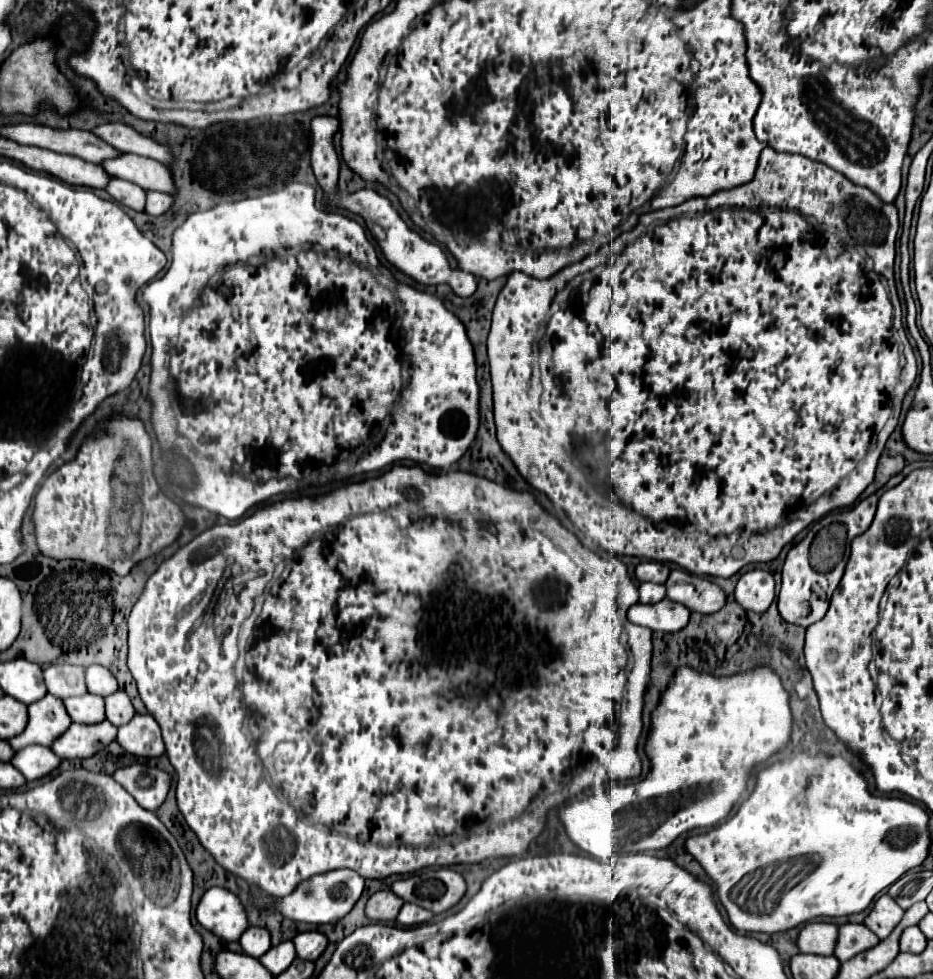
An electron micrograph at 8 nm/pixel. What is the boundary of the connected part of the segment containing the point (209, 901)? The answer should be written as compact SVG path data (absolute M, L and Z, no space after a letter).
M211 888L203 894L197 920L225 942L237 942L249 926L241 900L225 888Z

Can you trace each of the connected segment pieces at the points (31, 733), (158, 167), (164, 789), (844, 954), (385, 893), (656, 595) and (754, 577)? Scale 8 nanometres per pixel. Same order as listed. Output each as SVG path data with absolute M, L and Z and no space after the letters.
M47 694L45 698L29 704L29 724L23 734L9 740L15 750L23 750L25 746L39 744L51 746L71 724L71 718L65 710L63 700Z
M121 154L115 160L103 162L103 168L121 180L129 180L145 190L157 190L165 194L173 194L175 182L173 182L173 172L161 162L155 162L145 156L137 154Z
M145 764L119 768L113 778L139 802L139 806L151 812L155 812L165 802L171 788L171 776L167 772Z
M843 924L843 926L839 926L835 958L839 962L847 962L853 956L857 956L877 944L879 944L879 938L865 924Z
M379 890L369 898L365 914L367 914L367 918L377 920L377 922L391 922L397 918L403 904L405 904L405 900L399 898L397 894L393 894L391 890Z
M643 582L639 586L639 596L641 596L641 604L655 604L659 600L665 598L665 586L663 584L651 584L651 582Z
M767 570L745 572L735 588L735 600L751 612L765 612L775 600L775 580Z

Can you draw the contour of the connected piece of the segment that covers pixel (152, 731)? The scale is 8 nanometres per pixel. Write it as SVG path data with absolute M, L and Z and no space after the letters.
M137 714L129 724L123 724L117 734L117 742L125 752L143 758L159 758L165 752L159 724L153 716Z

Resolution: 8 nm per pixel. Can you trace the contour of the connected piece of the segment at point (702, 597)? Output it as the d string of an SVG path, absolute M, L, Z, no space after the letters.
M673 570L667 586L667 598L687 606L691 612L699 614L713 614L725 606L725 592L699 576L693 576L685 570Z

